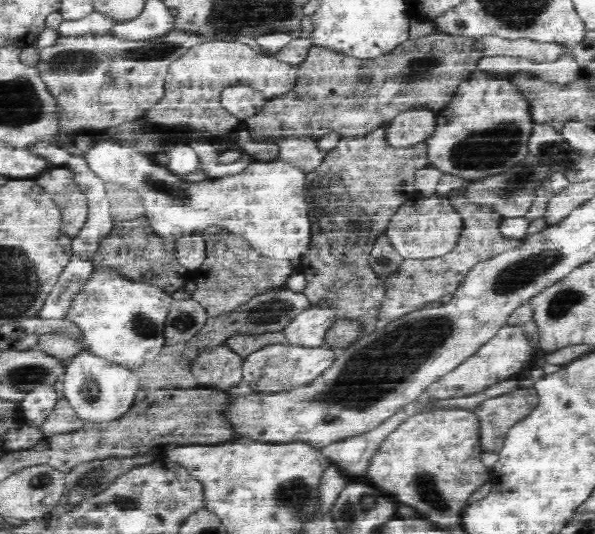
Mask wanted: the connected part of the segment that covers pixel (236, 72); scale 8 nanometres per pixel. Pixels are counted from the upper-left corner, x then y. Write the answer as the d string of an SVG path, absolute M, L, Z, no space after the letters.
M233 38L202 40L178 59L172 60L165 75L165 95L160 103L149 110L141 121L156 121L166 125L176 125L182 129L194 129L202 135L192 133L194 137L222 137L238 125L238 119L220 105L219 93L223 87L232 84L244 84L257 91L266 100L284 96L295 86L297 65L290 65L272 56L257 53L250 45Z

